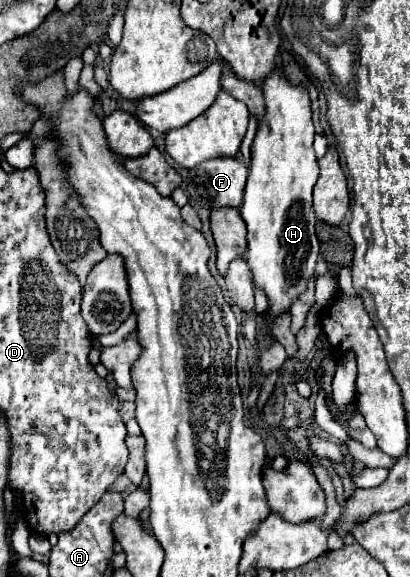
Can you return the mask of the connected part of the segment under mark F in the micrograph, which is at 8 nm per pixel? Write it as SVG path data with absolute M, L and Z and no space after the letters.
M229 157L205 161L187 175L187 195L195 207L239 207L249 169Z

